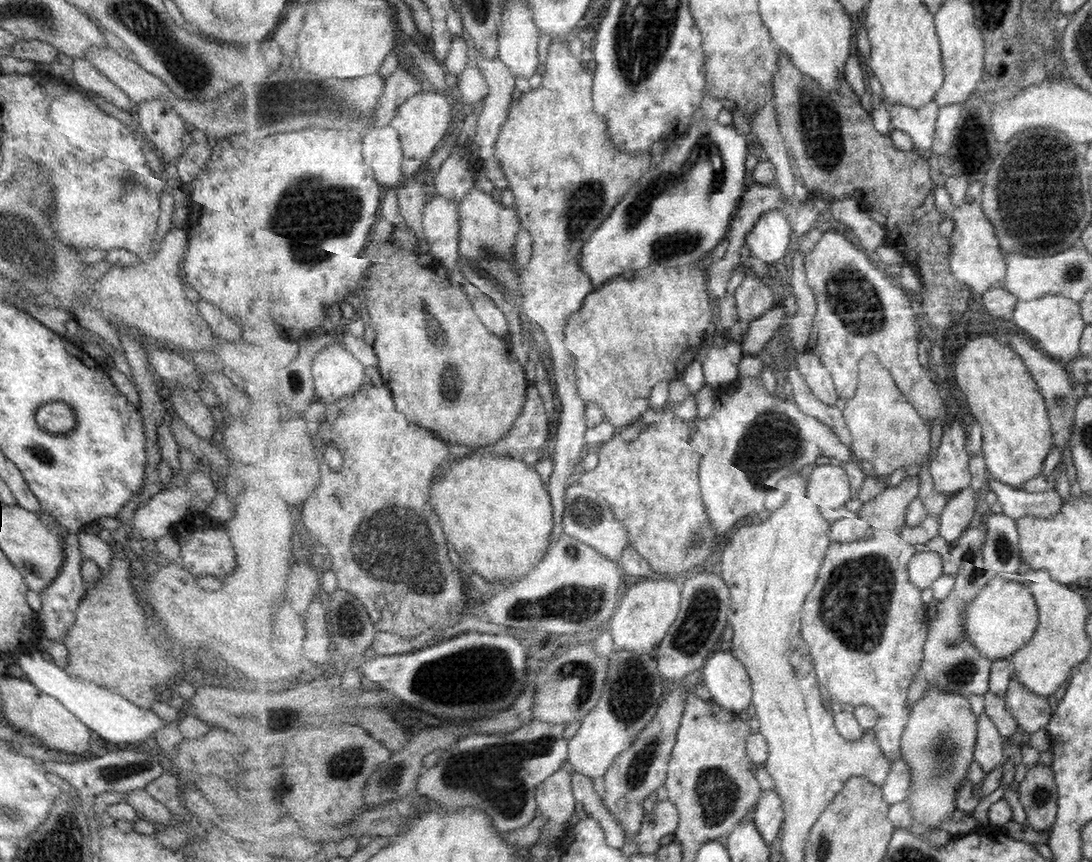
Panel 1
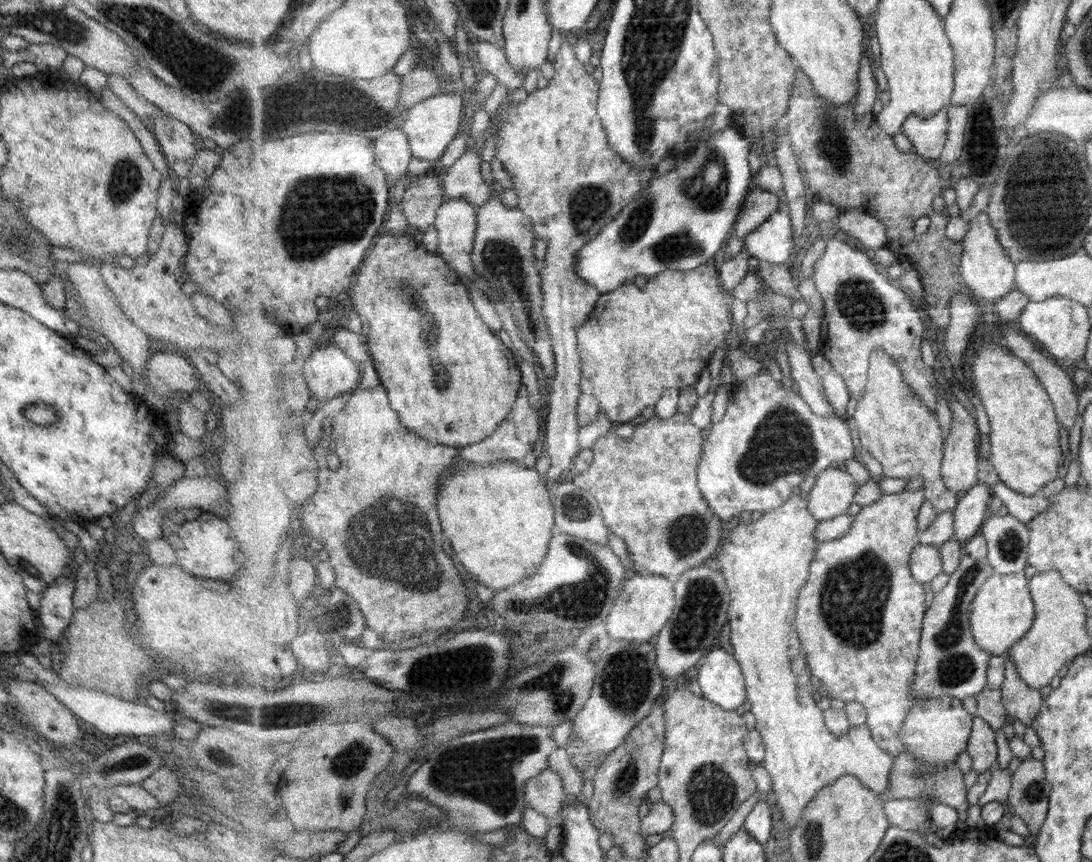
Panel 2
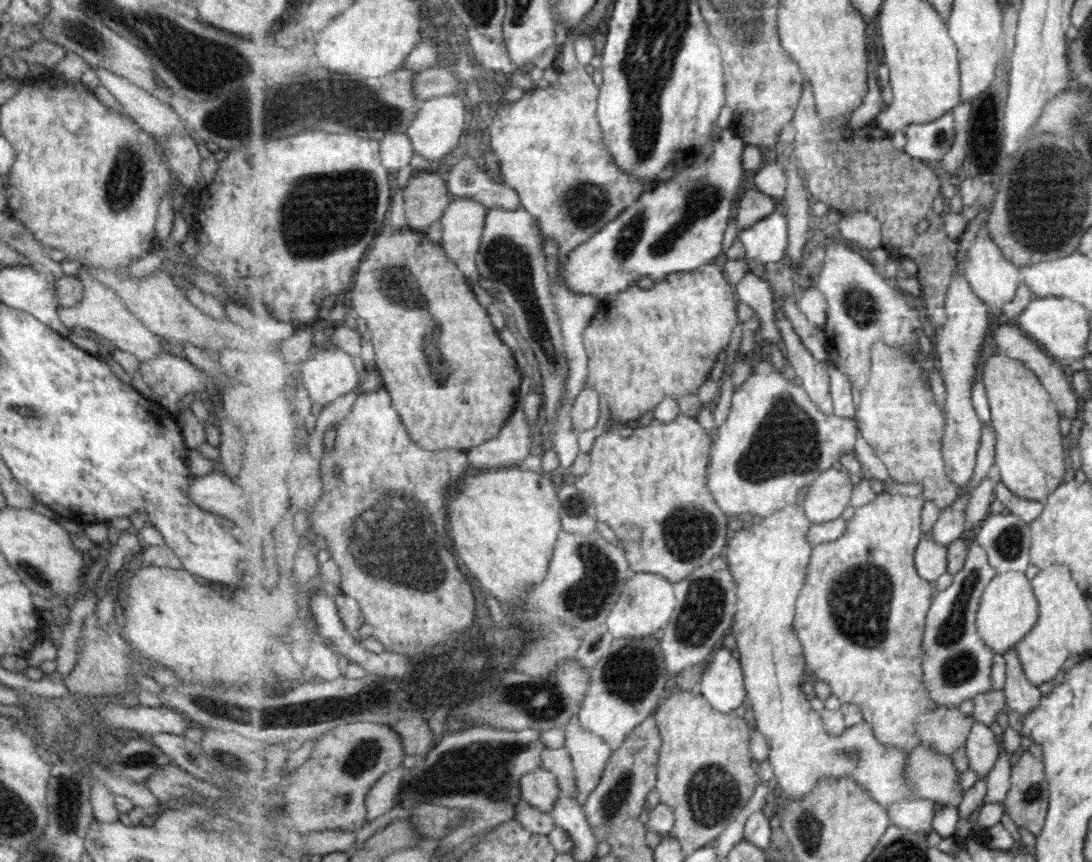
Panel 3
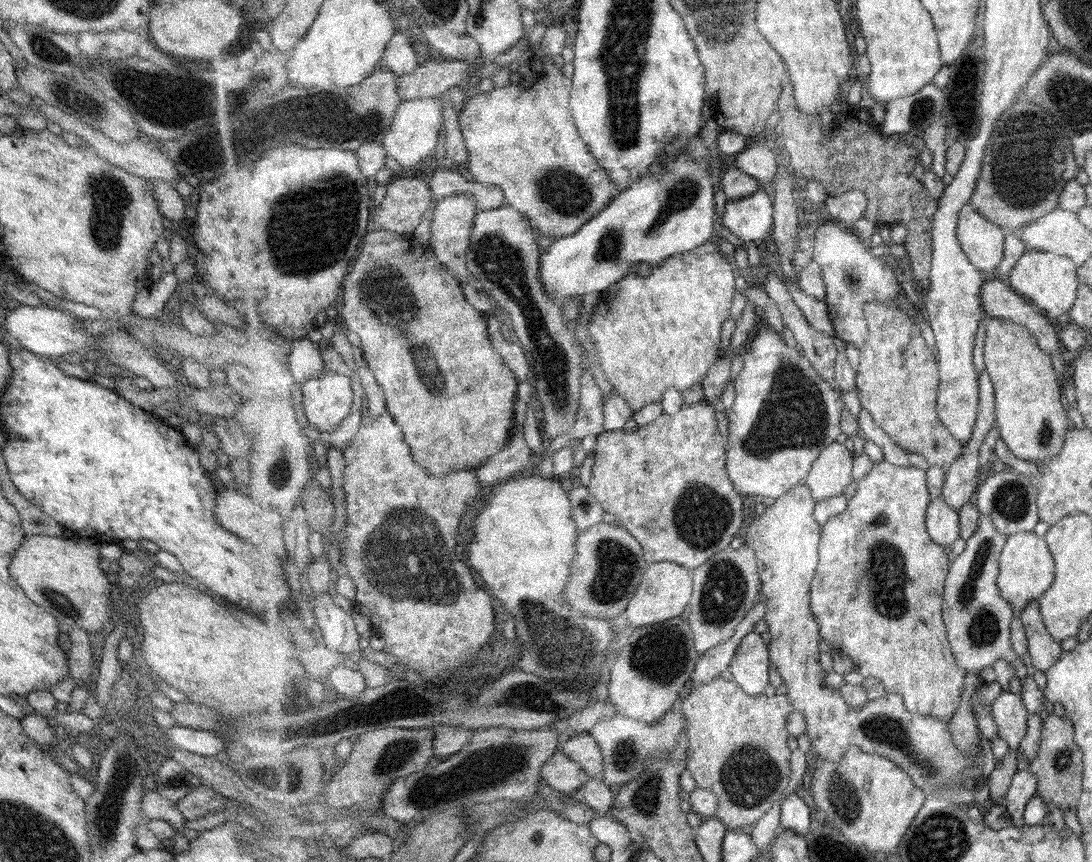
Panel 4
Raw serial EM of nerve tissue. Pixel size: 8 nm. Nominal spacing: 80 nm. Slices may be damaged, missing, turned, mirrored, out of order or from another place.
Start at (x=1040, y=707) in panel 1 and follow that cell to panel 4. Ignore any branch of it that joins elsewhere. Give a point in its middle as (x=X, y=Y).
(x=1046, y=651)

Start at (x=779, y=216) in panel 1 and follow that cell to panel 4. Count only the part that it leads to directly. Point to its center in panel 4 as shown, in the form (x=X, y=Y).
(x=752, y=218)

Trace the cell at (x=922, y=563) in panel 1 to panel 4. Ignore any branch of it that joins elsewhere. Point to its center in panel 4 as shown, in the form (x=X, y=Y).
(x=944, y=523)

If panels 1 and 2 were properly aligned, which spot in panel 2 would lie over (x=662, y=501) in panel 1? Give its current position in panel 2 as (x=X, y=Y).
(x=655, y=498)

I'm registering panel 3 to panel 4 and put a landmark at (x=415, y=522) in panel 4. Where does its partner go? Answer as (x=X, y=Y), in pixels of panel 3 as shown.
(x=409, y=504)

